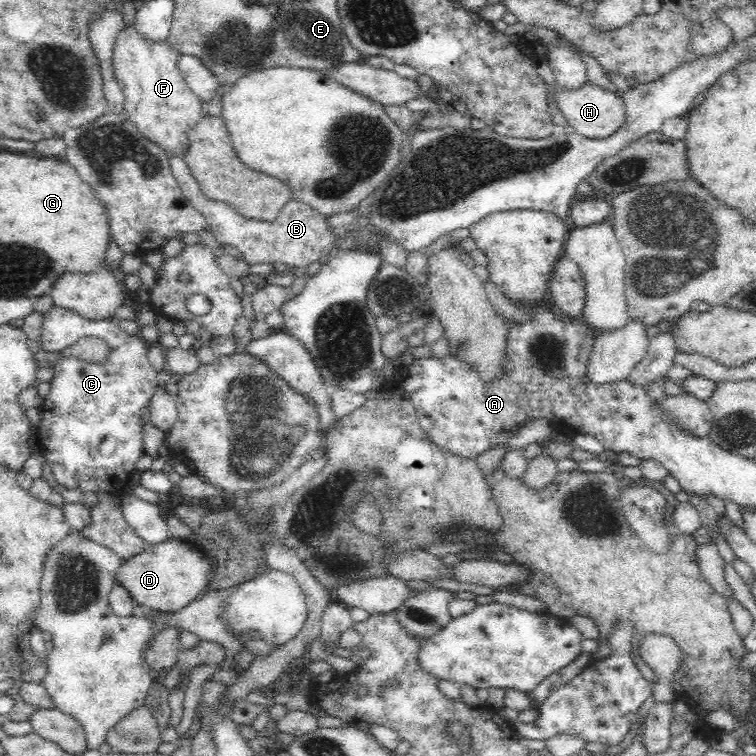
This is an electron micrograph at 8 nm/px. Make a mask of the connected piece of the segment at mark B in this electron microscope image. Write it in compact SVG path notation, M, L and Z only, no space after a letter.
M168 155L172 174L175 176L184 196L204 215L208 228L221 245L234 246L240 251L243 259L249 264L282 262L286 266L307 267L316 262L322 255L333 254L334 235L328 229L326 217L314 210L309 204L292 198L270 222L249 219L236 212L228 203L210 200L203 195L198 181L191 175L183 156Z

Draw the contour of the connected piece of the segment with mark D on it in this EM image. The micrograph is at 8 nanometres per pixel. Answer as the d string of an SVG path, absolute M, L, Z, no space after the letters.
M170 536L164 542L148 545L145 552L124 561L116 573L116 581L128 589L135 603L141 604L146 610L173 613L202 594L216 568L214 562L192 540Z

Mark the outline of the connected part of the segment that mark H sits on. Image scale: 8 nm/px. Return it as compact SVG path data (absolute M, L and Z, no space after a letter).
M587 82L578 89L564 89L558 84L554 86L554 101L565 116L569 129L576 131L588 139L606 139L624 124L624 101L620 94L602 89Z

